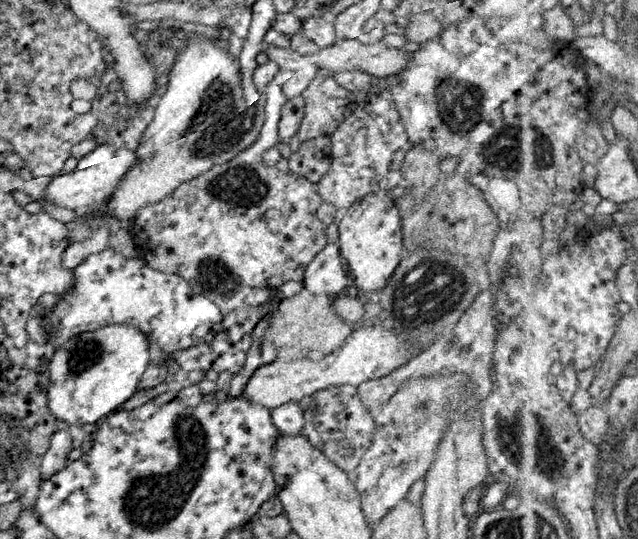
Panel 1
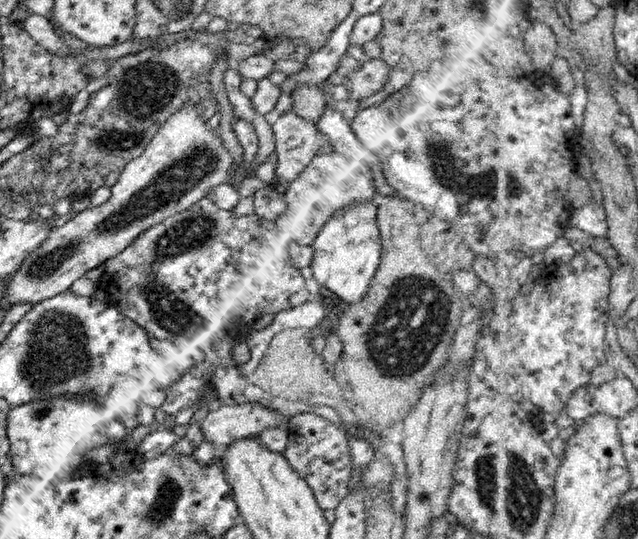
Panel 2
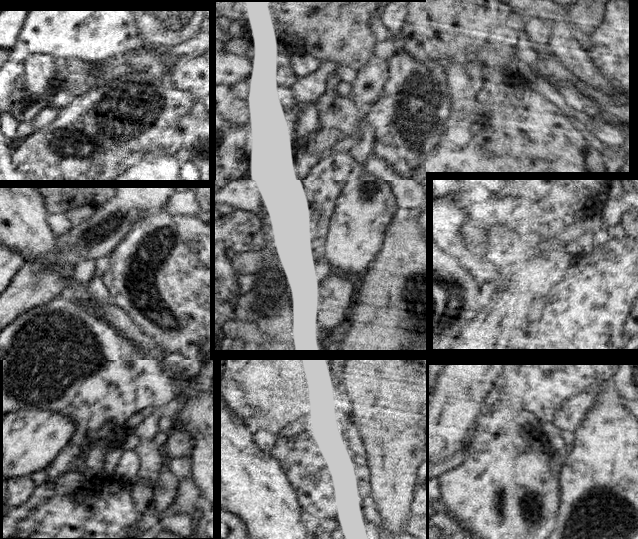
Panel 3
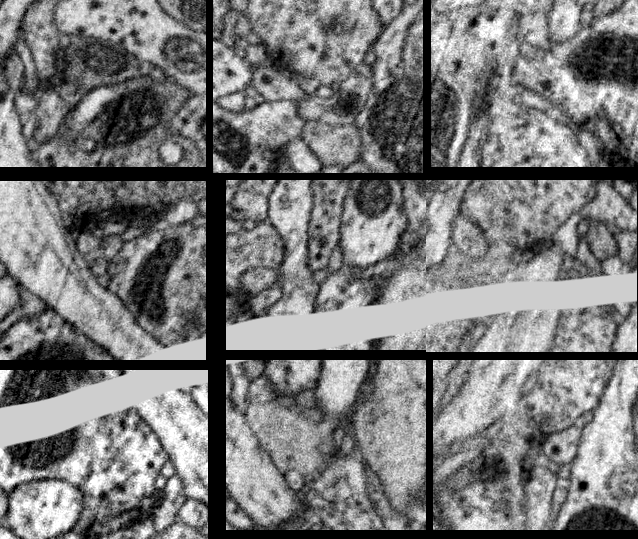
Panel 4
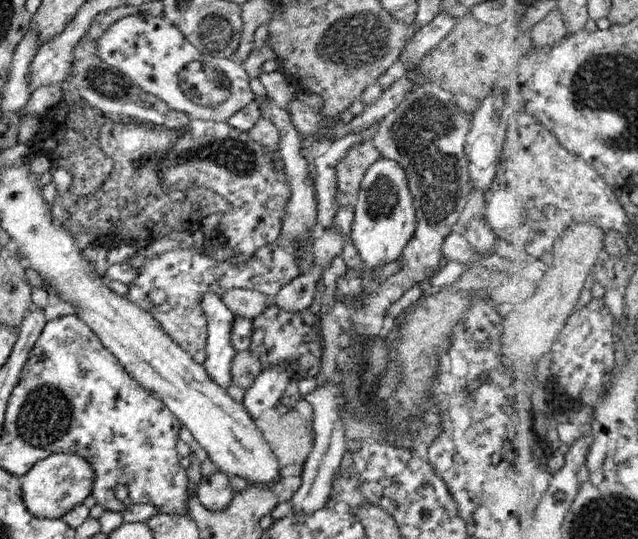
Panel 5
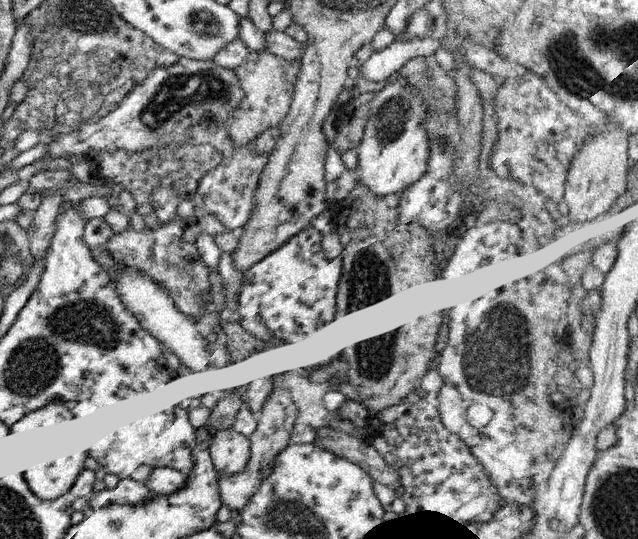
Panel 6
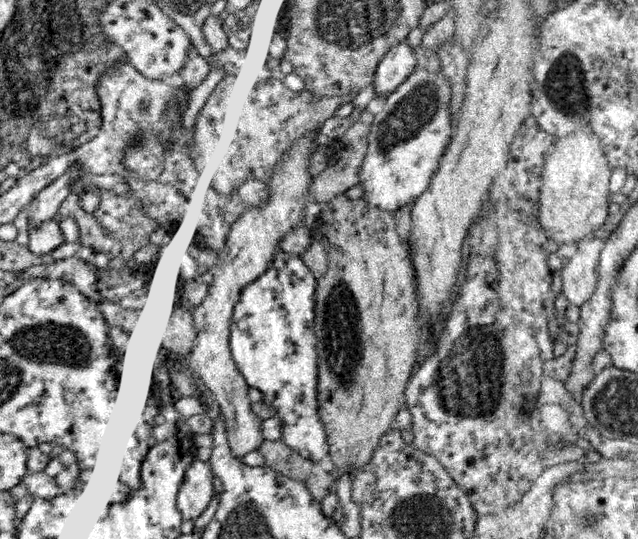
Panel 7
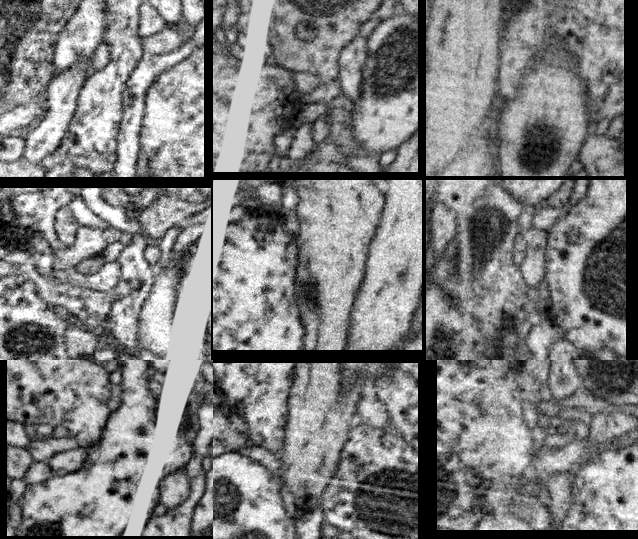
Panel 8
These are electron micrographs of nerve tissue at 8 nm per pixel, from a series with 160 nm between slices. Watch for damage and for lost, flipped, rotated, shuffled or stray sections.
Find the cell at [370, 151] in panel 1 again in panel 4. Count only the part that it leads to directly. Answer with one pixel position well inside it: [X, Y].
[329, 191]

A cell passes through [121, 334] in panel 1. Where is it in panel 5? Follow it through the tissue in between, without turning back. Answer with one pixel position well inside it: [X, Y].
[62, 481]

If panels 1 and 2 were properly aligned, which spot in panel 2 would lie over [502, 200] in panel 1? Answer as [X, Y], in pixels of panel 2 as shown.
[475, 232]

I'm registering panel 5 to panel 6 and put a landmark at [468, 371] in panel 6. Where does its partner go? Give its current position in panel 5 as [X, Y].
[451, 410]

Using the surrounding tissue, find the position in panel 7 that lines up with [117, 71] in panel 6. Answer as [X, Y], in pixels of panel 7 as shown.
[95, 95]

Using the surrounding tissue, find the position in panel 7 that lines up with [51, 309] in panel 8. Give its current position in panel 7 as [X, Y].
[80, 315]

